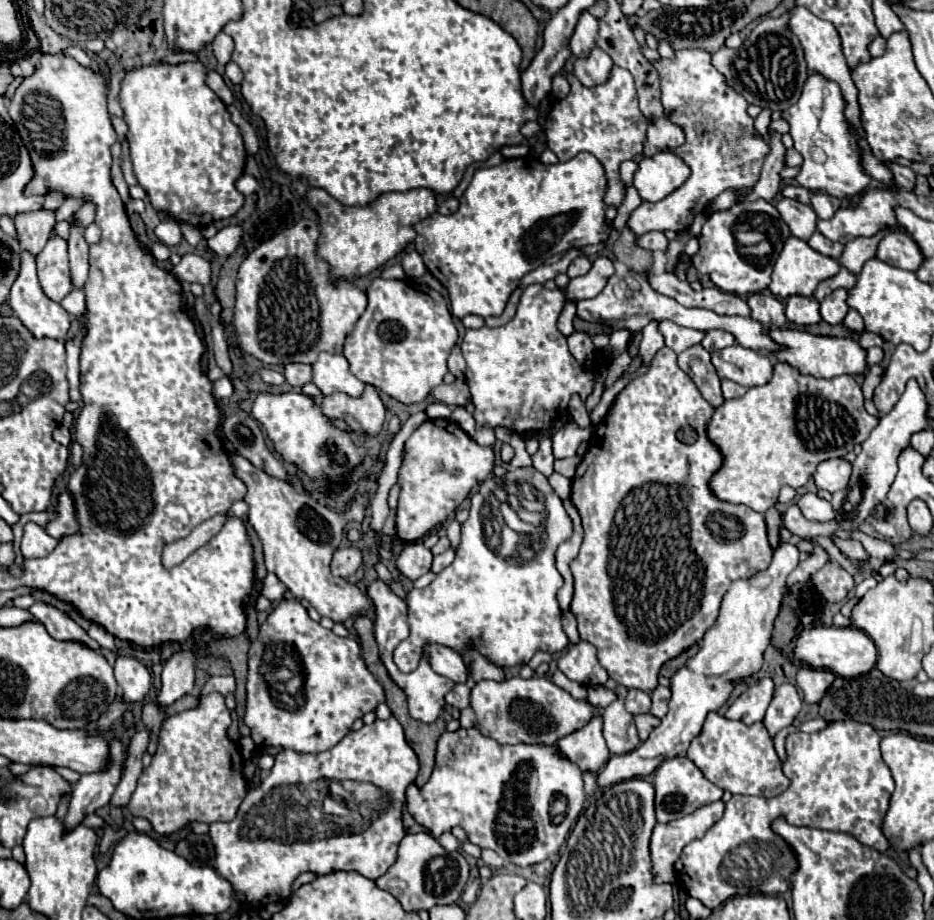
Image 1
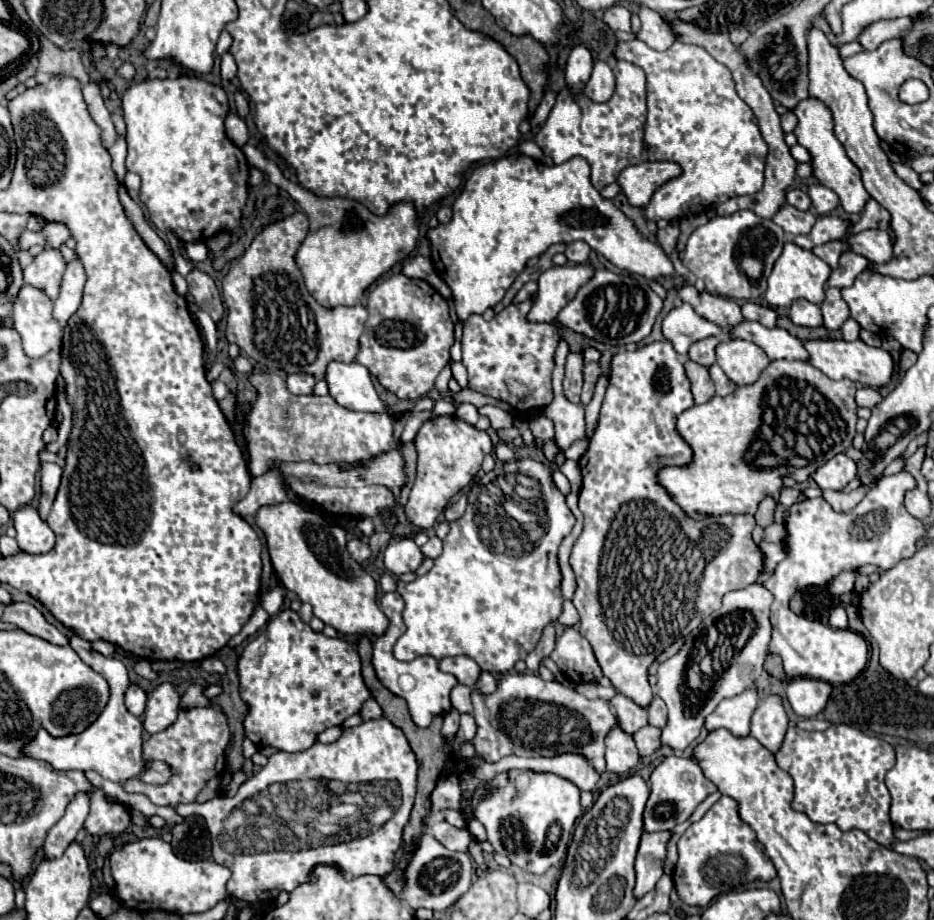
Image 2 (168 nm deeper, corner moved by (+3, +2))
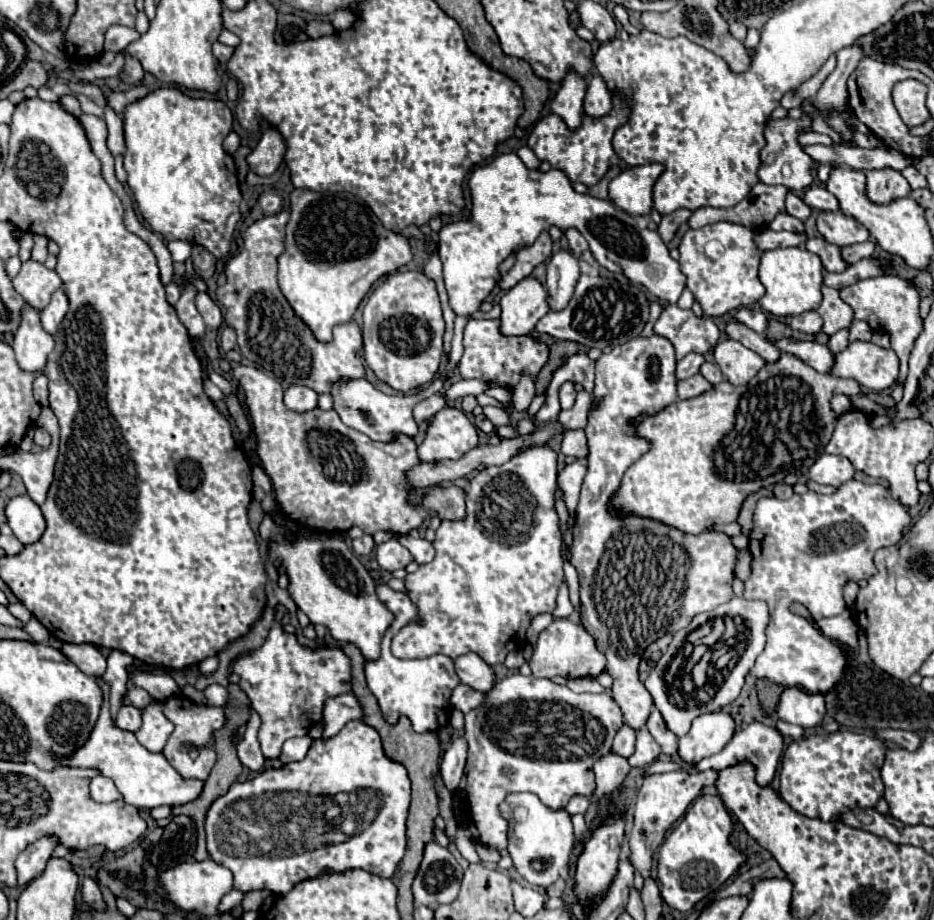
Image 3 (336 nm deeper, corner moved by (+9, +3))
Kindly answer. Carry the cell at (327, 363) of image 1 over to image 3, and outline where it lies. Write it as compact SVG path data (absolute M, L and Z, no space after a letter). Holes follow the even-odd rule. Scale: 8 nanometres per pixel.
M364 378L362 380L342 380L340 384L334 386L332 394L334 394L334 410L338 412L342 422L346 426L366 434L368 438L372 438L376 442L392 442L398 434L414 438L418 434L418 424L412 418L412 408L422 398L428 398L428 390L426 388L418 390L414 394L408 394L408 396L406 394L388 396L388 394L376 390Z

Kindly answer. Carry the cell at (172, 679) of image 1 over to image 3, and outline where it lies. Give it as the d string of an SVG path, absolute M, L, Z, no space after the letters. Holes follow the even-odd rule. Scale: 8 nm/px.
M150 702L142 712L142 728L136 732L138 742L150 752L162 752L168 736L172 734L172 722L162 714L158 702Z

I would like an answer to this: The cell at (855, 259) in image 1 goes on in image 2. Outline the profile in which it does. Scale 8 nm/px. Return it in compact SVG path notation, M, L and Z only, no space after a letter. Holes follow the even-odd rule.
M870 199L866 203L866 209L860 221L852 225L848 235L852 235L852 231L866 231L866 229L876 229L876 227L888 227L888 225L890 225L890 213L884 207L880 207L874 199Z

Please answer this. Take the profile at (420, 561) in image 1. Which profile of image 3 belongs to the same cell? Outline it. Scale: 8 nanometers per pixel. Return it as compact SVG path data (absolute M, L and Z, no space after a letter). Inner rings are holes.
M392 538L376 546L376 560L382 570L394 572L398 568L406 568L412 562L412 554L396 538Z

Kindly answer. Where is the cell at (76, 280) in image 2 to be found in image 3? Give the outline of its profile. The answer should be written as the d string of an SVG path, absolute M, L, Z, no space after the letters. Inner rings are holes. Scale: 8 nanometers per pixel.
M60 288L60 290L56 290L56 292L52 294L50 304L40 312L42 328L44 328L48 334L54 334L54 332L58 330L64 314L66 314L66 310L68 310L68 298L66 298L64 290Z

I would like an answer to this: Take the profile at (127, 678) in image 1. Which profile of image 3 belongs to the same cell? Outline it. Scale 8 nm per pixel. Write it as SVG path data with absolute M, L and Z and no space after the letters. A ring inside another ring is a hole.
M122 706L120 712L118 712L118 718L116 718L116 726L120 730L130 730L130 732L138 732L142 724L142 716L140 716L140 710L134 708L134 706Z

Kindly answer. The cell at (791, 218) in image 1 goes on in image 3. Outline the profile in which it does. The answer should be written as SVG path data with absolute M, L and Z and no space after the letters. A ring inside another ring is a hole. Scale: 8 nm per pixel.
M786 212L778 214L778 216L774 218L774 222L770 224L770 228L772 228L772 230L794 230L794 232L804 232L804 224L802 224L800 220L796 220L796 218L792 218L792 216L786 214Z

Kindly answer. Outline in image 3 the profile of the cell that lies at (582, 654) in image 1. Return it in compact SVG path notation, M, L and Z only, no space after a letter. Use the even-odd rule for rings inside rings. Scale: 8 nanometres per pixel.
M554 618L554 622L540 632L532 656L528 658L528 666L532 668L532 676L536 678L554 678L554 676L596 678L606 668L606 656L596 648L594 638L586 632L582 624L576 624L568 618Z

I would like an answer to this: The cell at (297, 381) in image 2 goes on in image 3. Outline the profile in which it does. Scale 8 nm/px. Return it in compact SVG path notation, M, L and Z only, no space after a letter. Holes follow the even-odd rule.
M290 386L284 392L284 404L294 412L314 410L318 406L318 394L306 386Z

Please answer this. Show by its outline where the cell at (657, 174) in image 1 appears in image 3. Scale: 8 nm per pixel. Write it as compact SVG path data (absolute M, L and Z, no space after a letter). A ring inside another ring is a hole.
M644 164L622 170L608 186L610 200L632 216L646 216L652 212L652 188L662 174L662 164Z

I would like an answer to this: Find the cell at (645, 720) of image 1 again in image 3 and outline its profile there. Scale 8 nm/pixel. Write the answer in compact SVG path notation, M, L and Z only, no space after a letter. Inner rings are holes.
M646 728L638 730L638 734L636 734L636 752L628 760L630 766L644 768L646 764L652 764L658 758L658 754L660 754L660 746L650 736L650 732Z

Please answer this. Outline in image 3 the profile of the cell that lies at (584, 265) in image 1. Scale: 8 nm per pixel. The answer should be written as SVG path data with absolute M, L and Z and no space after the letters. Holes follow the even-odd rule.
M574 228L566 230L566 238L568 238L568 244L570 244L570 250L576 256L580 256L584 250L588 250L588 242L586 242L586 238L578 230L574 230Z

